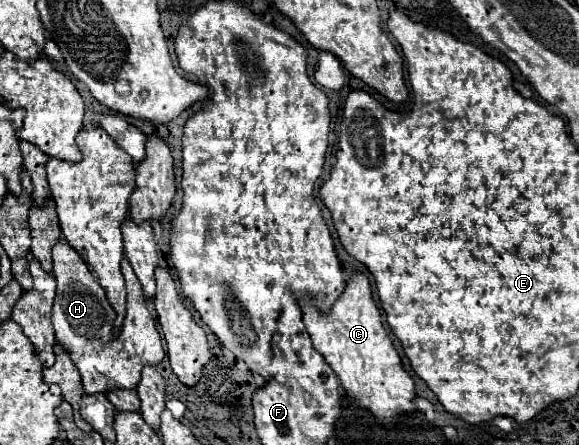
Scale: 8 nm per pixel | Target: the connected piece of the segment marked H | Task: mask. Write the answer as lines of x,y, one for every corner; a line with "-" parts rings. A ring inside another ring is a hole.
59,240
53,246
53,276
57,280
57,294
51,322
59,344
71,352
71,360
81,374
85,392
97,394
107,392
109,388
135,388
141,378
141,368
145,364
159,364
165,350
157,332
155,316
151,314
151,306
145,296
141,296
141,284
133,272
133,266
129,266
129,258
125,256
127,314
119,334
113,332
117,312
111,308
105,290
97,284
97,278
91,274
85,260
81,260
79,252
67,240

